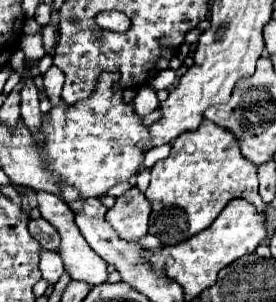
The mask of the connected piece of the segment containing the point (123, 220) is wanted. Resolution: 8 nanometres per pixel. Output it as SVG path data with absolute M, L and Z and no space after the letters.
M133 186L115 200L115 206L107 212L107 222L119 232L123 240L137 242L147 234L149 214L151 202L137 186Z

